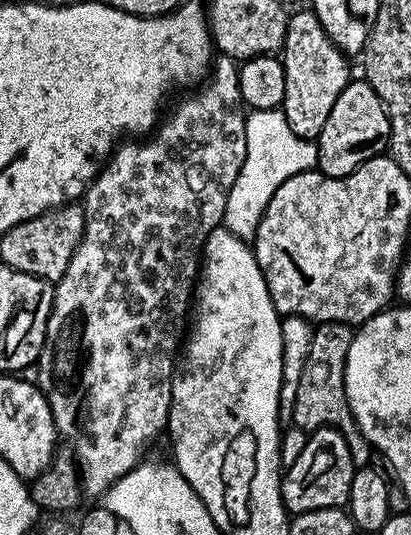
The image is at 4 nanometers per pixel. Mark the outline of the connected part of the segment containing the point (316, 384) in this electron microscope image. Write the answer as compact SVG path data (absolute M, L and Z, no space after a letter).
M320 323L314 328L309 357L305 361L305 369L301 369L297 401L293 405L293 417L290 422L308 433L322 427L336 427L349 445L349 453L356 468L360 468L372 462L373 448L359 432L345 393L345 365L352 334L352 328L345 323Z

